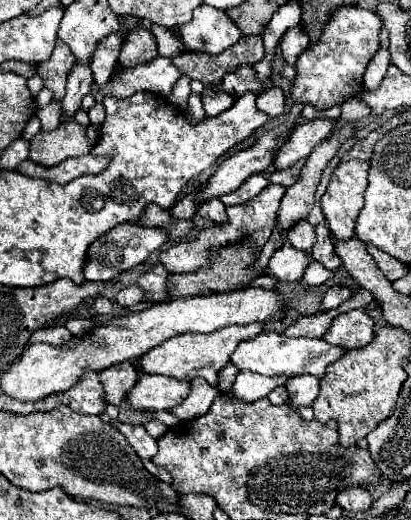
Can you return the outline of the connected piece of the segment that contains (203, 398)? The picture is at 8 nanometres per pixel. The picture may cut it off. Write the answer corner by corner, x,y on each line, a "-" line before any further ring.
194,379
188,397
178,407
174,407
172,413
180,421
188,421
188,419
204,415
210,409
214,399
216,399
216,389
210,387
204,379

